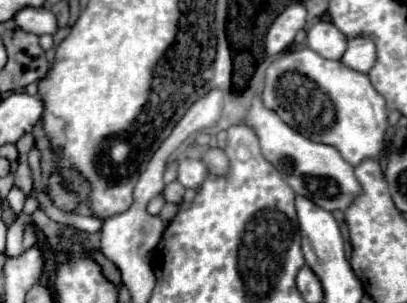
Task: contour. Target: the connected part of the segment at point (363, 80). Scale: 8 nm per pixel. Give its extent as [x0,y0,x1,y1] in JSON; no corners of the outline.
[262,48,388,166]

